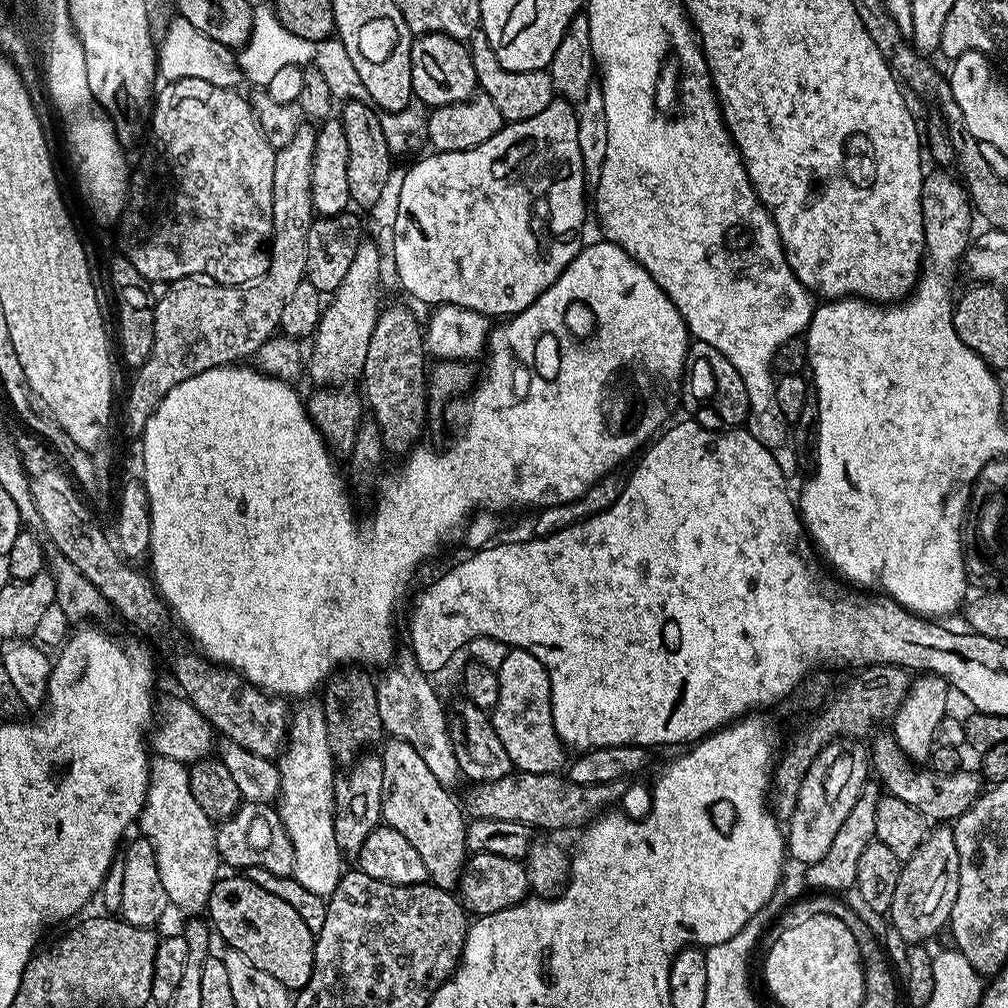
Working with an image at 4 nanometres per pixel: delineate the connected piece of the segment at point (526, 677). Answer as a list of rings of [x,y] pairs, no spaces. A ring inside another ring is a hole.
[[[513,648],[498,669],[497,678],[498,700],[490,715],[502,746],[506,746],[506,754],[510,754],[513,769],[530,774],[559,773],[566,764],[566,746],[554,730],[550,678],[542,662],[524,648]]]

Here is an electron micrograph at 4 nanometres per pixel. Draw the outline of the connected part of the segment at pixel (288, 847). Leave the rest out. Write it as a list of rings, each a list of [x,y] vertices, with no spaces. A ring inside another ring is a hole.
[[[241,803],[231,817],[219,821],[216,829],[217,854],[232,870],[258,867],[276,876],[291,877],[294,870],[294,846],[279,811],[271,803]]]

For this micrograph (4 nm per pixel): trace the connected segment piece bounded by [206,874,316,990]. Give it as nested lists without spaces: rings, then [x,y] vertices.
[[[228,875],[232,876],[217,879],[208,899],[206,916],[215,935],[217,932],[227,947],[250,958],[258,970],[266,970],[270,978],[278,978],[282,986],[289,990],[304,988],[306,982],[310,982],[316,942],[301,915],[290,903],[248,880],[246,875]]]

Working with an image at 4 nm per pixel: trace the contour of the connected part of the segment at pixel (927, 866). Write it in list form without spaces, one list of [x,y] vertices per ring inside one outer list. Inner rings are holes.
[[[940,824],[929,831],[929,836],[923,844],[903,863],[898,878],[898,886],[894,888],[894,902],[890,909],[891,927],[905,945],[923,945],[931,936],[949,927],[954,910],[954,898],[958,898],[958,878],[960,877],[960,859],[955,829],[946,824]]]

